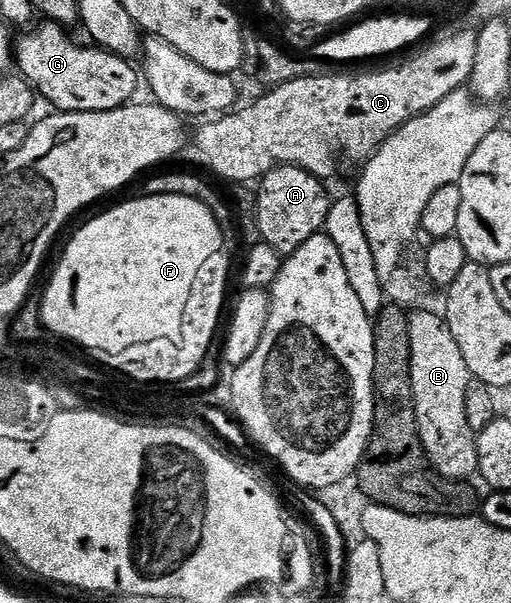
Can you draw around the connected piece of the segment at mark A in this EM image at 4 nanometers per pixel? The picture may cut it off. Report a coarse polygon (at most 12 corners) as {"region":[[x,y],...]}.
{"region":[[302,167],[258,187],[261,242],[285,257],[326,226],[332,195]]}

